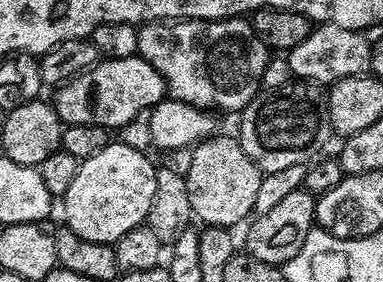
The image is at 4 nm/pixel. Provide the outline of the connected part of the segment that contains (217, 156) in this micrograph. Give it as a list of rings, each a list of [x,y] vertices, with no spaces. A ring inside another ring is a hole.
[[[222,132],[191,147],[190,172],[186,172],[184,183],[190,192],[190,208],[205,227],[220,226],[235,228],[244,217],[254,211],[254,199],[258,197],[258,184],[262,172],[246,156],[235,137],[227,138]]]

